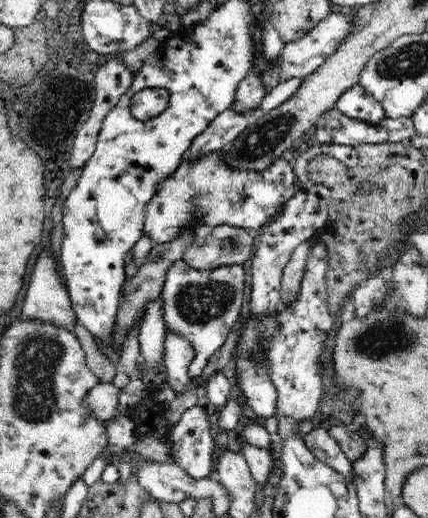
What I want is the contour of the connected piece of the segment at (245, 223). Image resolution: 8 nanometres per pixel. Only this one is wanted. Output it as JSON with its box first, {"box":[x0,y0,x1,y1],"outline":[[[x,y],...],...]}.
{"box":[142,149,295,244],"outline":[[[224,149],[215,150],[203,157],[188,157],[182,159],[181,163],[173,169],[173,173],[169,173],[169,176],[158,183],[157,193],[154,193],[153,199],[147,204],[147,209],[145,213],[145,227],[143,227],[142,233],[144,237],[148,237],[150,241],[156,244],[165,244],[173,241],[177,241],[178,238],[182,237],[182,234],[186,233],[186,230],[195,230],[196,228],[200,231],[207,231],[213,228],[217,228],[221,225],[229,225],[233,228],[241,228],[243,230],[249,230],[252,232],[260,232],[269,222],[271,222],[277,214],[281,213],[285,207],[285,203],[293,197],[295,193],[295,174],[292,169],[292,162],[286,161],[284,158],[277,158],[268,168],[263,168],[261,170],[245,169],[245,168],[233,168],[229,165],[228,161],[225,161]]]}

